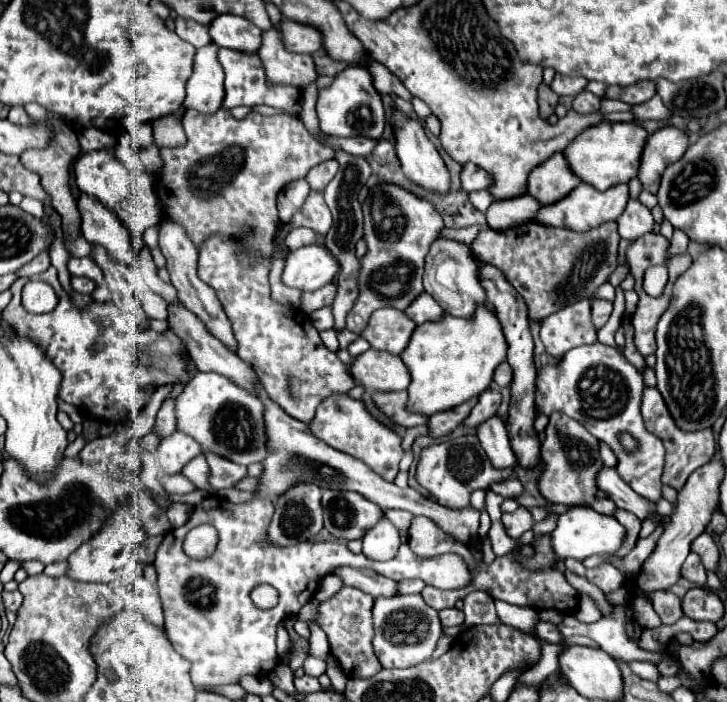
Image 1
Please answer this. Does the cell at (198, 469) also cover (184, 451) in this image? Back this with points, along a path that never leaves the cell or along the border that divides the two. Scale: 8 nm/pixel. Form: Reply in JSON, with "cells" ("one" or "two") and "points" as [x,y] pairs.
{"cells":"two","points":[[181,473],[182,469],[192,459],[194,459],[194,457],[197,457],[198,455],[204,453]]}

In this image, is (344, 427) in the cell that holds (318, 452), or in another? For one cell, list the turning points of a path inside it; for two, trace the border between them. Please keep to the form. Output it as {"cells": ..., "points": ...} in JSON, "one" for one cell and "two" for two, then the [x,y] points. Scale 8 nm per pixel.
{"cells":"two","points":[[309,424],[313,434],[326,443],[327,446],[359,459],[372,469],[374,473],[380,475],[382,479],[394,482]]}

